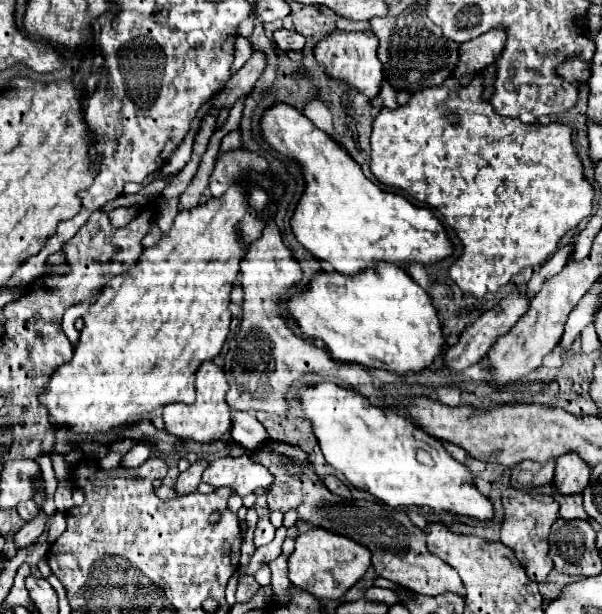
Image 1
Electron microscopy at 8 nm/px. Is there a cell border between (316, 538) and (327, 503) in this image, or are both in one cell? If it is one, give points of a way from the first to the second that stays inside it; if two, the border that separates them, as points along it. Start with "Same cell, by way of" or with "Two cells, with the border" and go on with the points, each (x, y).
Two cells, with the border (311, 527), (325, 528), (330, 532), (347, 536), (363, 544), (371, 553), (371, 565)

